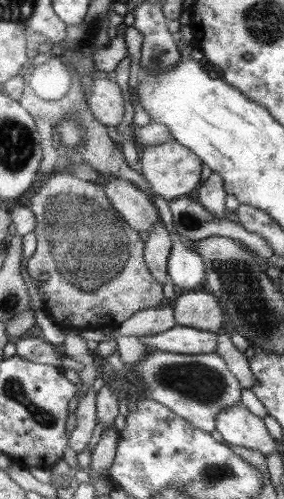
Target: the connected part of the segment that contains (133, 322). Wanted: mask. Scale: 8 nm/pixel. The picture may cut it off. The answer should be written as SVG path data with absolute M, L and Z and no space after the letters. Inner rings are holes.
M161 306L137 311L115 328L114 332L119 336L151 336L175 325L174 310Z

